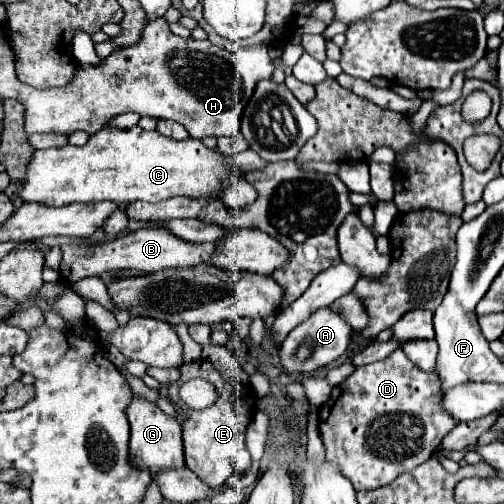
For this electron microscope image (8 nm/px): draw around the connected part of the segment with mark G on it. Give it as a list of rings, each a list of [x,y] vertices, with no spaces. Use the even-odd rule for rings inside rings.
[[[133,395],[129,407],[127,407],[127,419],[131,423],[131,463],[139,469],[147,467],[151,473],[161,471],[165,467],[181,467],[183,463],[183,439],[181,439],[181,425],[165,415],[153,401]]]

